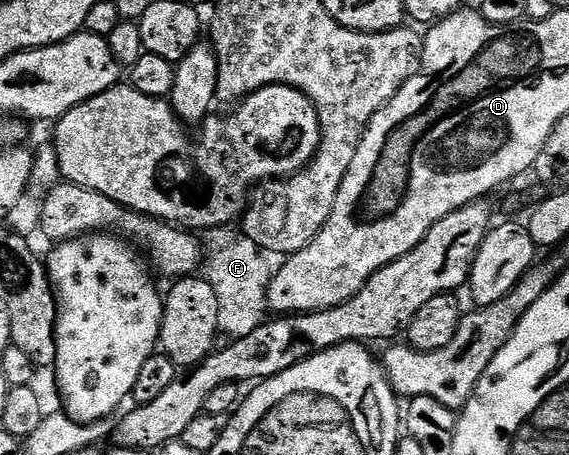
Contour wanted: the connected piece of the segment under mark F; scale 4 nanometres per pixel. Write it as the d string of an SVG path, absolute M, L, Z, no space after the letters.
M227 227L210 228L206 235L201 275L217 293L218 327L232 339L240 339L253 333L266 320L268 285L273 276L285 267L289 257L262 250L252 239L240 237L237 233L236 236Z

